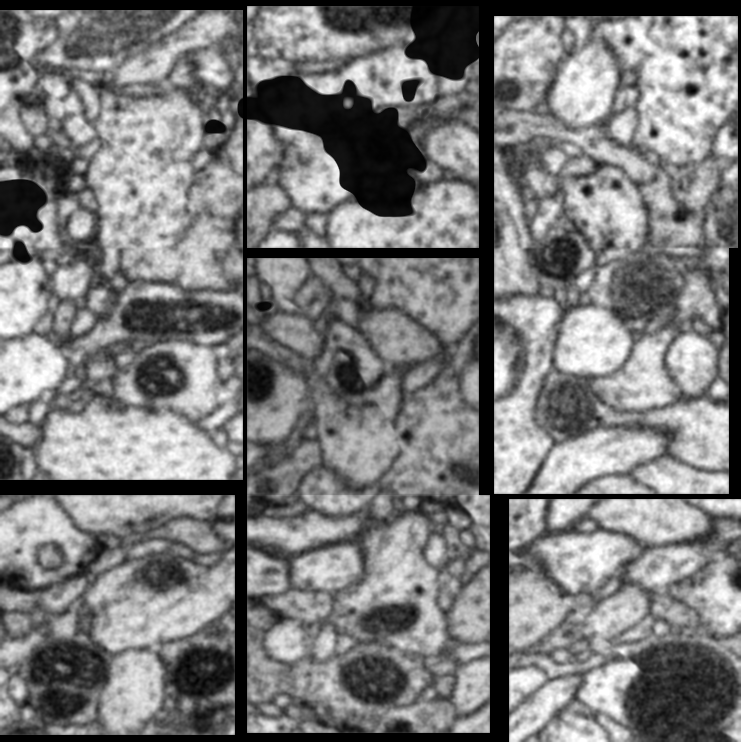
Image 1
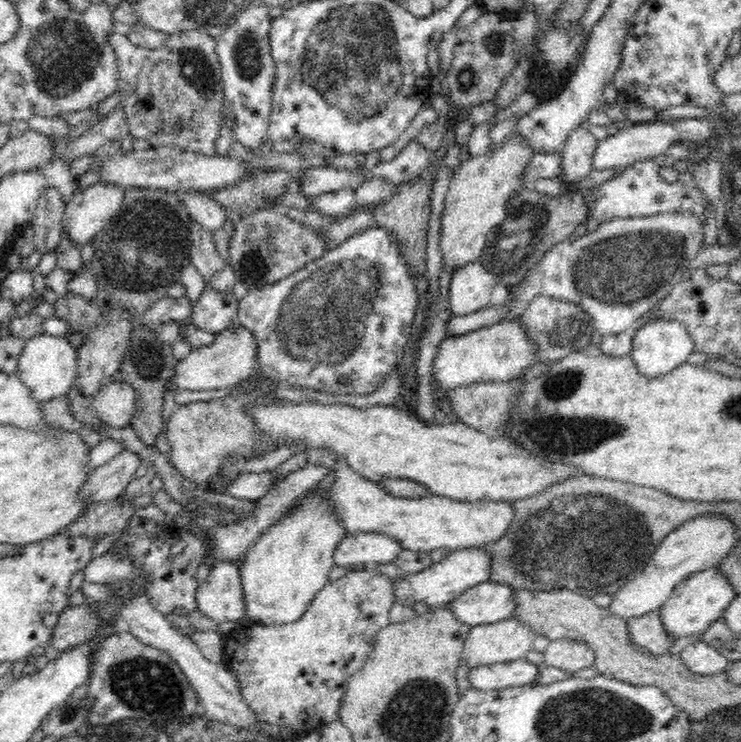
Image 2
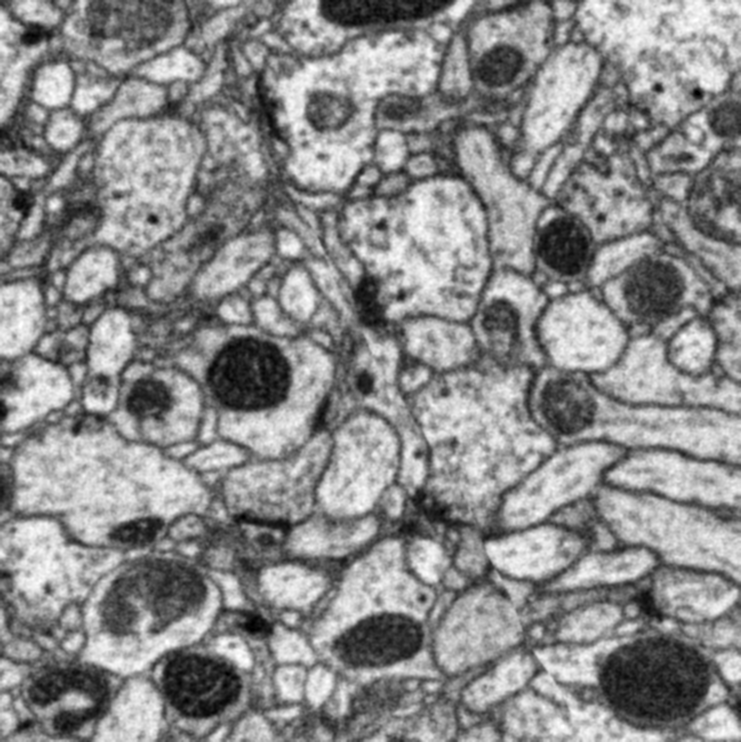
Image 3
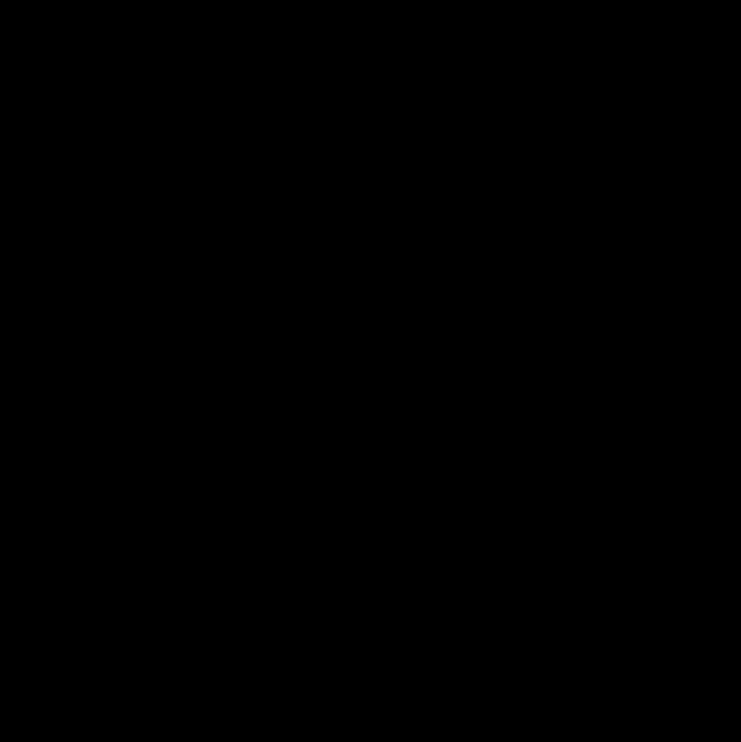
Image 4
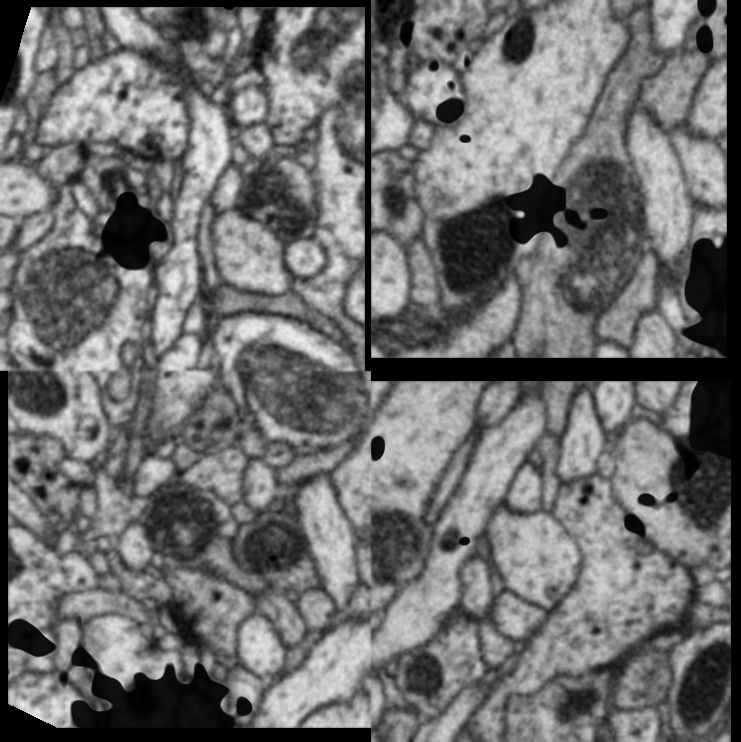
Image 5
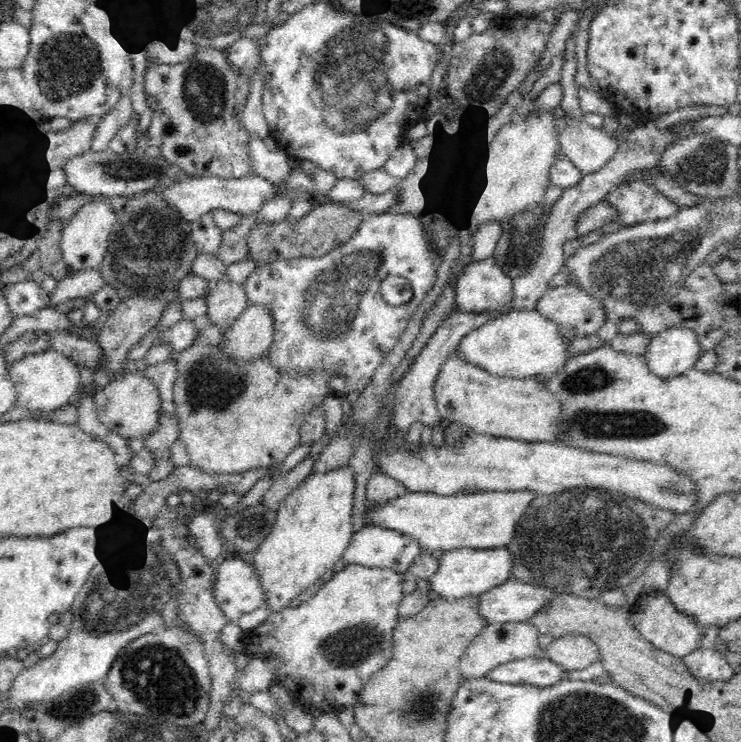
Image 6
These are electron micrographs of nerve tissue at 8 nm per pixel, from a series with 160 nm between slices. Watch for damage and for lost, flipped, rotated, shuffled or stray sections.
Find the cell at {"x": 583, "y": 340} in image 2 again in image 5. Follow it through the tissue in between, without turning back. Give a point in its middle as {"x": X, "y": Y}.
{"x": 384, "y": 184}

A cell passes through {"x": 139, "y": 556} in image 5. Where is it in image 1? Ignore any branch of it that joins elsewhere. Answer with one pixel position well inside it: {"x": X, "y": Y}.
{"x": 73, "y": 281}

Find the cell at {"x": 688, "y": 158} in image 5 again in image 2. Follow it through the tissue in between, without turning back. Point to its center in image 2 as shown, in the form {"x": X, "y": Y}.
{"x": 699, "y": 600}

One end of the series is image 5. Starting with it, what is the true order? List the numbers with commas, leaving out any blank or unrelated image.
5, 2, 6, 3, 1

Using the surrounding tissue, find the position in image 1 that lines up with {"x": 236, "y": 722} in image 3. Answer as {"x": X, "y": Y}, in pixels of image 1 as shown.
{"x": 224, "y": 710}

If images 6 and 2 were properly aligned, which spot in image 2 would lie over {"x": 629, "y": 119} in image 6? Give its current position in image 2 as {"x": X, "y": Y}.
{"x": 632, "y": 113}

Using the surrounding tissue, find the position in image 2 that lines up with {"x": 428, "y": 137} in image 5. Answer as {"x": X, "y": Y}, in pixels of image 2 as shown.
{"x": 603, "y": 351}

